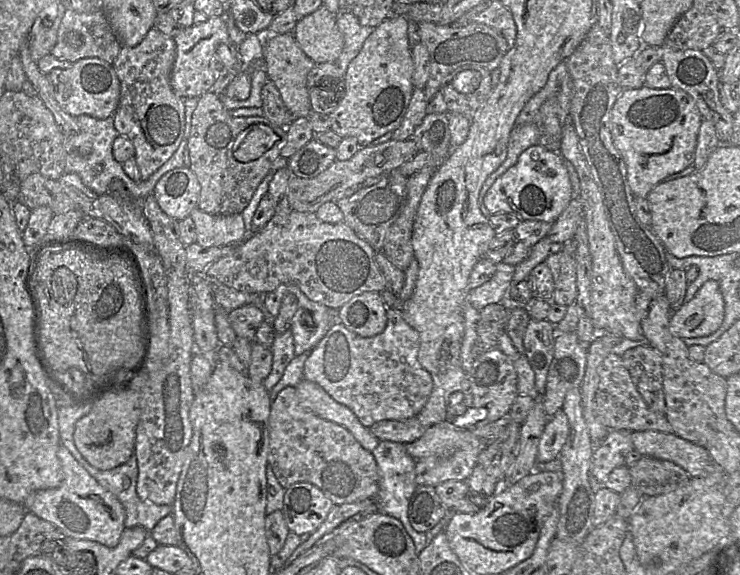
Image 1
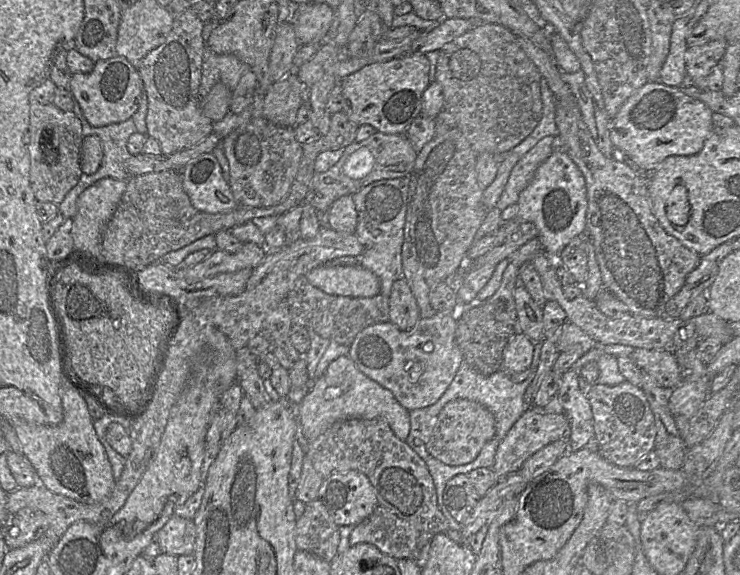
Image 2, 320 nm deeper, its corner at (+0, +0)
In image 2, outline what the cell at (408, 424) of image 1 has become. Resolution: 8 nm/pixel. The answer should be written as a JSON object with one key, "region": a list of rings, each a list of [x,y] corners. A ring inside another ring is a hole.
{"region":[[[516,331],[504,349],[500,371],[512,376],[529,369],[533,359],[533,351],[534,342],[520,331]]]}

